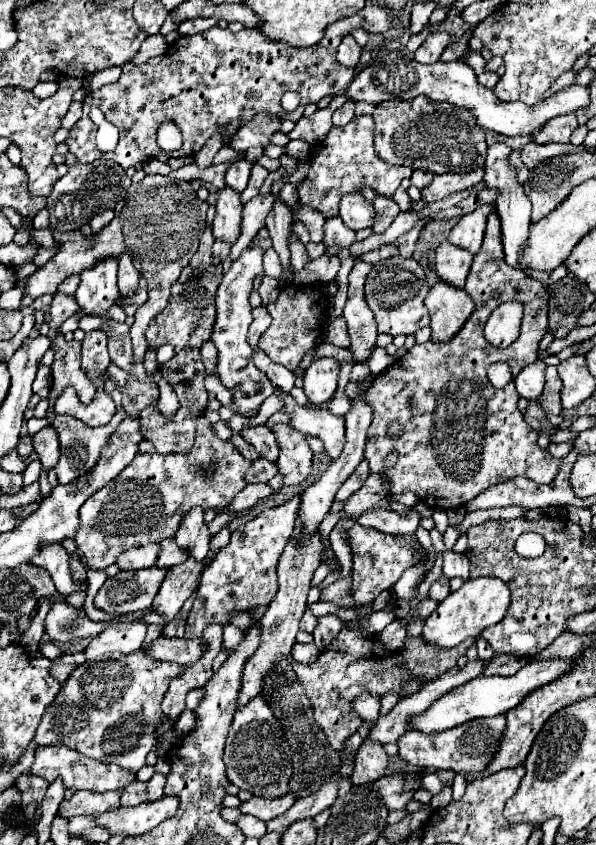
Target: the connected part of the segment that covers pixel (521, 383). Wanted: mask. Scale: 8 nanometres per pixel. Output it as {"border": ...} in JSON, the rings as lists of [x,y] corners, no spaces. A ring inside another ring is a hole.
{"border":[[[536,360],[536,362],[524,366],[520,376],[514,378],[516,390],[518,390],[518,394],[522,398],[538,400],[542,396],[542,390],[544,390],[544,370],[546,370],[546,364],[542,360]]]}

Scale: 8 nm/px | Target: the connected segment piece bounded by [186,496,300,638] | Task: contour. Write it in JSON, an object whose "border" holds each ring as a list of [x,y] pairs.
{"border":[[[300,496],[280,506],[264,508],[254,520],[238,526],[232,532],[230,544],[220,550],[208,572],[202,574],[196,600],[186,620],[186,638],[200,638],[208,624],[230,624],[230,618],[236,612],[248,612],[254,606],[270,604],[272,596],[278,592],[276,564],[294,530],[298,504]]]}

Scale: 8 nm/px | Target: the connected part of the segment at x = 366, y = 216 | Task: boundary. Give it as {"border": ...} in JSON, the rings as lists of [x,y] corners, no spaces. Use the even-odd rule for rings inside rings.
{"border":[[[352,192],[340,200],[340,216],[352,230],[370,228],[374,222],[374,206],[358,192]]]}

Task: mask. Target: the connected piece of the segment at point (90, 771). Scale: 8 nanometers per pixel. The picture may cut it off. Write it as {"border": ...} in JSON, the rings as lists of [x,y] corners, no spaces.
{"border":[[[52,744],[52,746],[38,746],[34,766],[26,770],[26,774],[34,774],[44,778],[48,784],[52,784],[56,778],[62,778],[64,788],[70,788],[74,792],[78,790],[90,790],[90,792],[106,792],[106,790],[118,790],[128,786],[136,780],[136,772],[124,772],[124,768],[116,764],[104,764],[100,760],[92,760],[64,744]]]}

